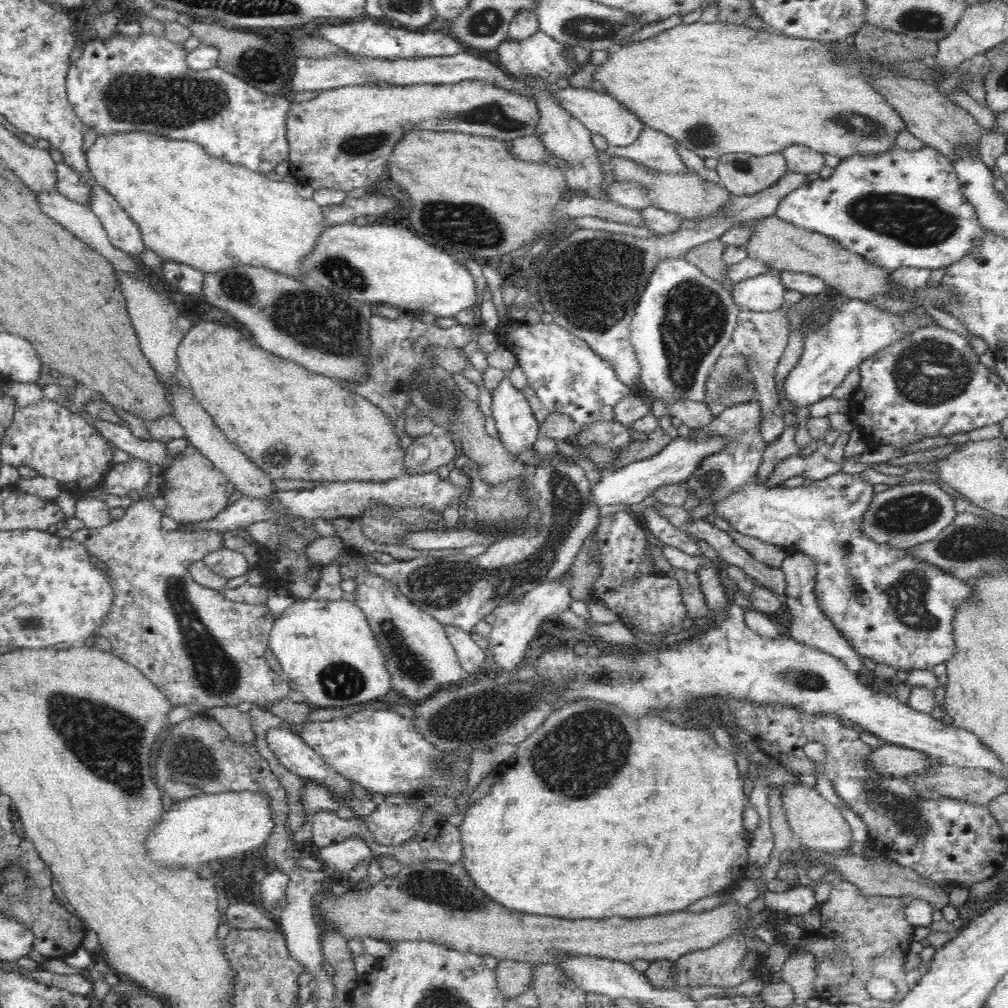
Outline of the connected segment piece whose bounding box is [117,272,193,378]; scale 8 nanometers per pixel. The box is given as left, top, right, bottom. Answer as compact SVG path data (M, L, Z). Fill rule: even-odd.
M121 272L117 274L120 283L122 283L122 291L125 292L128 312L132 316L138 338L142 342L142 350L152 360L158 374L168 378L168 374L176 368L176 348L193 328L193 323L176 310L173 303L170 302L170 296L154 292L149 286L148 280L139 280L135 276L121 274Z

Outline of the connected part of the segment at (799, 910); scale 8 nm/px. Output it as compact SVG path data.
M796 884L784 892L775 893L767 891L762 894L764 904L774 911L784 912L790 915L799 915L808 912L816 906L814 892L812 890Z

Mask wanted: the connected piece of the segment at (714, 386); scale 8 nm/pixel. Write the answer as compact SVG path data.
M741 354L722 355L707 376L705 404L716 417L726 409L758 398L747 359Z

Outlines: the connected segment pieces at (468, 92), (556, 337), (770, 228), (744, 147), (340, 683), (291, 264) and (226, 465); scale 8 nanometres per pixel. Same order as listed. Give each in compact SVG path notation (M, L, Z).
M477 80L452 85L419 84L412 87L343 86L320 91L311 100L296 102L292 96L289 98L289 170L296 176L298 170L306 172L306 182L316 190L330 188L348 192L356 188L369 190L374 187L382 178L384 166L387 166L387 160L392 156L395 146L413 131L454 132L510 141L535 134L540 117L538 106L532 99Z
M542 321L534 326L524 322L509 324L502 336L508 348L516 354L519 366L527 377L528 386L536 392L542 405L546 406L550 413L569 416L577 431L594 423L612 423L615 420L614 406L622 398L632 394L632 391L617 379L614 369L595 354L588 343L558 324L544 324Z
M776 215L760 220L750 220L750 223L740 225L754 227L754 234L752 234L750 242L746 244L748 256L750 258L764 260L764 262L779 272L787 270L788 272L802 272L811 274L812 276L819 276L828 283L830 288L841 292L850 299L860 299L866 302L874 295L891 291L891 288L889 288L889 278L887 278L890 272L883 268L866 264L866 261L859 254L846 250L842 244L829 236L819 232L807 231L805 228L798 228L793 224L780 220Z
M701 20L695 23L686 24L680 23L670 30L660 32L658 36L644 42L634 42L630 46L617 47L610 51L608 59L604 64L601 64L593 74L596 81L596 87L603 92L615 96L618 101L624 103L629 111L632 111L636 116L642 120L647 126L654 130L670 135L676 142L681 144L688 150L693 150L702 159L717 158L730 153L748 153L754 156L766 156L776 152L782 153L784 148L794 146L796 144L803 147L811 148L814 152L823 154L832 154L840 160L852 158L852 156L863 156L863 158L874 158L874 156L881 155L882 152L894 152L898 150L898 134L907 130L907 125L902 119L901 113L894 107L892 103L878 89L874 88L874 80L879 75L885 75L886 72L895 76L905 76L910 80L921 80L930 86L938 89L939 94L942 96L954 96L958 92L966 92L966 76L968 78L980 78L982 84L986 74L992 70L992 59L986 53L982 53L973 57L968 57L963 60L959 65L950 69L948 72L940 72L934 68L933 57L926 57L924 59L906 60L906 58L897 61L882 62L871 57L869 53L859 51L858 49L840 47L837 43L823 43L812 39L798 39L789 37L774 31L766 29L756 30L752 27L730 27L720 24L718 21L712 23L704 23Z
M298 599L274 621L268 646L283 670L283 677L292 689L302 691L304 702L316 707L344 708L349 704L370 702L390 690L388 674L382 672L383 655L373 637L366 615L355 604L338 599L323 602L320 599Z
M142 132L124 133L121 135L108 136L103 138L98 136L94 146L86 149L85 159L87 169L91 173L93 180L99 184L108 194L111 194L120 206L140 225L142 238L146 246L151 248L163 260L169 260L176 264L185 264L190 268L201 270L205 274L218 274L218 272L229 271L236 267L267 268L279 275L289 276L298 282L306 282L306 272L302 272L302 262L317 248L318 240L322 234L332 226L326 219L322 206L314 202L314 199L302 198L298 195L295 185L284 180L270 180L266 175L252 172L244 167L232 166L221 159L215 159L206 154L200 144L194 141L168 140L163 136L156 136Z
M170 388L170 390L172 393L178 392L173 396L174 417L186 431L189 444L200 449L200 452L204 453L204 456L214 464L214 467L234 484L235 490L238 490L241 496L265 497L278 491L273 481L266 477L254 462L251 462L235 444L228 440L220 427L214 424L212 417L196 402L191 391L180 388L178 390Z

